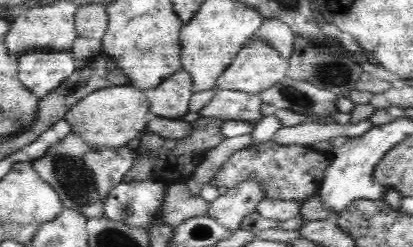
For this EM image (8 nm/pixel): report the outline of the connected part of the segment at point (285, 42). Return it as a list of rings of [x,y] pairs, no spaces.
[[[263,20],[254,38],[275,49],[282,59],[290,61],[294,55],[294,41],[297,35],[283,23],[276,20]]]

